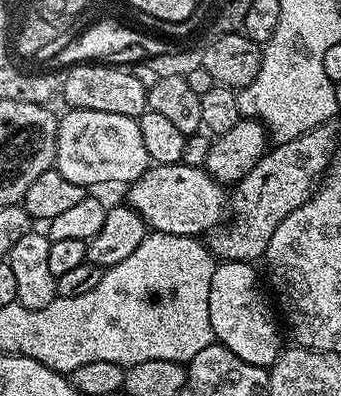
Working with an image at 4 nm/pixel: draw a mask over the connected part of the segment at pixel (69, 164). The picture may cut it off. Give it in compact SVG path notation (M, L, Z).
M67 108L64 116L58 117L57 144L55 146L54 171L65 174L69 182L91 185L102 181L122 181L130 185L131 181L141 178L151 164L149 154L145 150L145 142L141 139L141 126L138 119L125 114L101 114L101 110L81 110Z

